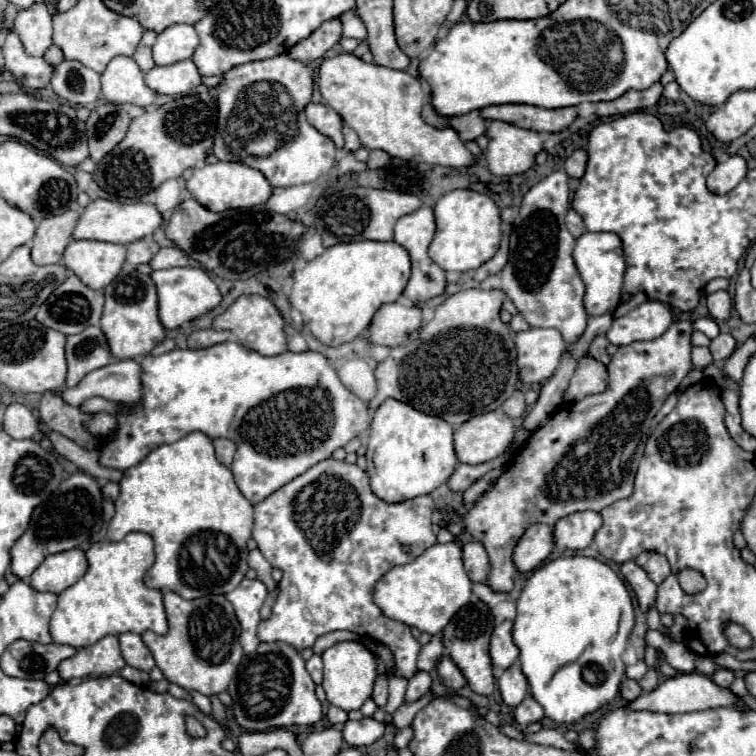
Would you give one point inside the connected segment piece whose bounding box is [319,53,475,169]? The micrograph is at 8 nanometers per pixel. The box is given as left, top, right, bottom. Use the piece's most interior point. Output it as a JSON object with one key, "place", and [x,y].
{"place":[383,105]}

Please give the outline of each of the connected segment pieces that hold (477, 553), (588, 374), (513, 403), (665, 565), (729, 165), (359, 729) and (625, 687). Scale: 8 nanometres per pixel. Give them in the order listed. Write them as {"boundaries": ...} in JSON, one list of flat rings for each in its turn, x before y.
{"boundaries":[[[471,541,461,547,463,551,463,567,473,583,483,583,489,573,489,557,481,543]],[[585,353,577,369,565,389,565,401,579,401,591,393,601,393,607,389,607,367,599,363,597,359,591,359,589,353]],[[515,391,507,399,507,403,503,403,503,407,501,407,501,411,507,417,511,417,511,419,521,419,523,413,525,413,525,409,527,409,527,405,525,405,525,399,523,399,523,393,521,391]],[[647,551,647,553,641,553,641,555,635,559,635,563,637,563,639,567,643,567,643,571,645,571,645,573,651,577,651,581,655,581,657,585,671,575,669,561,667,561,667,557,661,555,661,553,649,553,649,551]],[[733,155,723,163,717,163,717,167,707,177,707,189,715,195,729,193,747,173,747,163,743,157]],[[363,717,361,721,347,721,343,727,343,739,351,747,371,745,375,743,385,731,385,723,379,723,371,717]],[[625,679,625,681,621,683,621,695,623,695,627,701,637,699,637,697,641,695,641,687,639,687,639,683,633,681,633,679]]]}

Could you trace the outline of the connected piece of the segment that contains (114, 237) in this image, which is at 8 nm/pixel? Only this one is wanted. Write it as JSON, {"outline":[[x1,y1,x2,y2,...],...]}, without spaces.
{"outline":[[95,199,91,201,85,211,79,217,79,223,75,225,73,239,93,239,93,241,109,241,109,243,121,243,129,245,137,239,143,239,147,235,153,235,157,227,161,227,163,217,161,213,149,205,149,203,117,203,117,201,107,201,107,199]]}

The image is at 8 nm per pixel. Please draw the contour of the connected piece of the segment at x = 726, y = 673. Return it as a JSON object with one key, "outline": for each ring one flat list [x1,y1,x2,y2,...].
{"outline":[[717,669,715,675,713,675,713,681,715,681,719,687,725,687,725,689,733,683,733,679,735,679,735,673,729,671,729,669]]}

